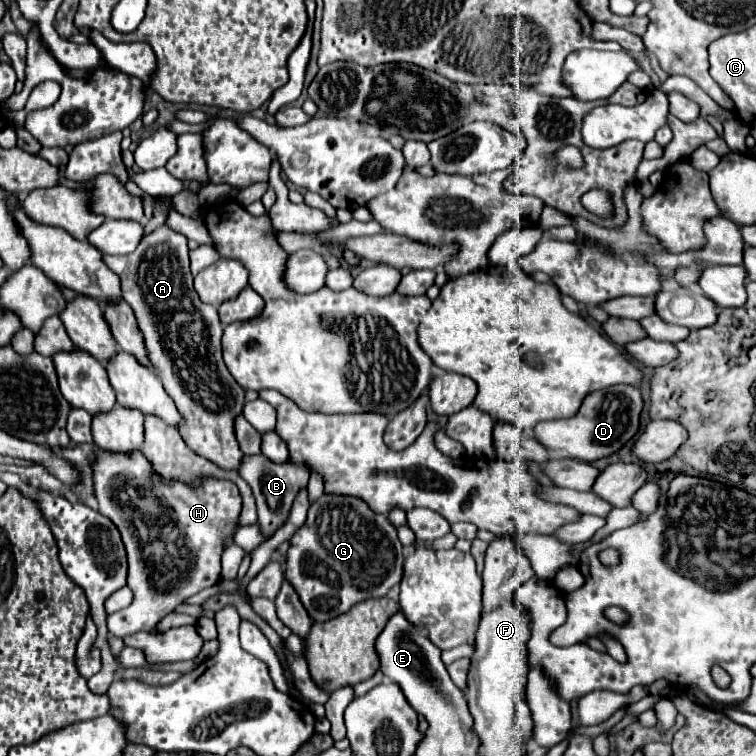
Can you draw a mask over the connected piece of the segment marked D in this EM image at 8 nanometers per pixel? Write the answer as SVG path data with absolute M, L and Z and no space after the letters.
M615 384L603 390L587 394L581 408L571 418L539 422L533 434L539 444L551 452L567 452L567 456L583 462L593 462L617 452L625 442L629 442L639 430L639 414L643 408L641 392L637 386Z

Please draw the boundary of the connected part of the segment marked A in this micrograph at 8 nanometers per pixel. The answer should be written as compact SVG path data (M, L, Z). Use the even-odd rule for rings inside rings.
M167 224L143 236L137 250L129 256L103 256L107 266L119 274L123 300L133 308L145 336L149 358L157 374L175 400L183 424L179 434L199 456L223 470L239 470L243 452L237 446L233 420L243 410L245 390L231 378L221 358L221 322L217 310L199 302L189 270L187 238Z

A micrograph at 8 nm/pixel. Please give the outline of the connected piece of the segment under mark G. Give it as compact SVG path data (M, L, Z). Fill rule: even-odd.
M327 496L319 498L309 508L305 526L301 526L291 538L291 548L287 552L287 570L285 578L297 590L305 610L315 622L327 622L339 614L345 614L353 604L359 604L369 598L383 598L389 588L399 584L403 574L403 546L397 538L395 526L381 514L375 514L359 502L359 498L339 498Z

